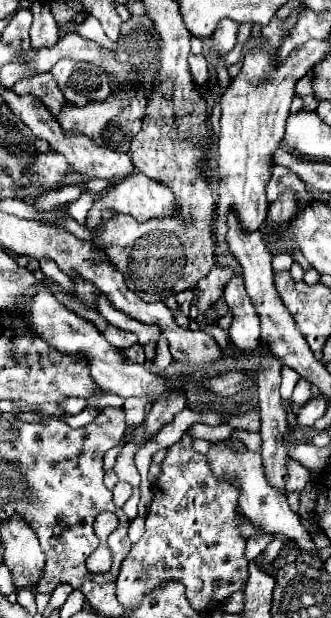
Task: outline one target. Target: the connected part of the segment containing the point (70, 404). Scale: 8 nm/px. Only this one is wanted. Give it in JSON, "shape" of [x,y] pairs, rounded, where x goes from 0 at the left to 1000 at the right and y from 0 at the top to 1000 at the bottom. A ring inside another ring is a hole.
{"shape":[[[227,642],[196,646],[184,655],[190,655],[215,672],[233,672],[233,668],[245,668],[245,665],[263,662],[263,649],[257,649],[257,646],[227,646]]]}

